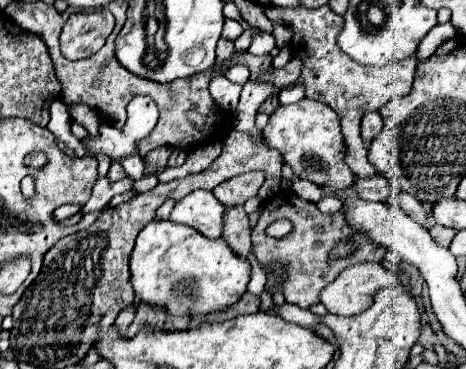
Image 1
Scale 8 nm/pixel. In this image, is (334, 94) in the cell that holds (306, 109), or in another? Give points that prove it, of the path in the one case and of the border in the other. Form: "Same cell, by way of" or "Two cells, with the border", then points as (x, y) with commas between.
Two cells, with the border (305, 97), (327, 104), (339, 116), (341, 133), (344, 137), (345, 144), (344, 162), (348, 165), (348, 168), (352, 170), (352, 172), (355, 174)

